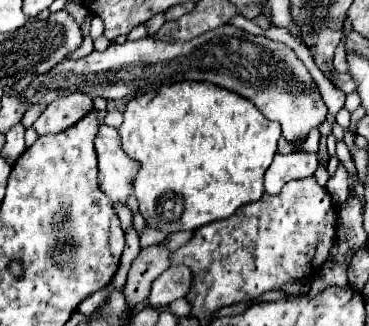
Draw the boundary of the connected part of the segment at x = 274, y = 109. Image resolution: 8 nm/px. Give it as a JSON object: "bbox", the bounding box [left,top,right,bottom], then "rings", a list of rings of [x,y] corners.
{"bbox":[21,26,327,142],"rings":[[[219,26],[187,42],[163,42],[147,36],[135,42],[113,44],[107,50],[93,52],[77,62],[63,60],[47,74],[37,76],[21,96],[25,96],[29,104],[51,104],[71,92],[83,92],[91,98],[125,98],[181,80],[211,82],[245,96],[267,120],[277,120],[281,124],[287,142],[307,136],[309,130],[325,122],[327,116],[327,106],[309,70],[289,46],[265,36],[253,36],[235,26]]]}

